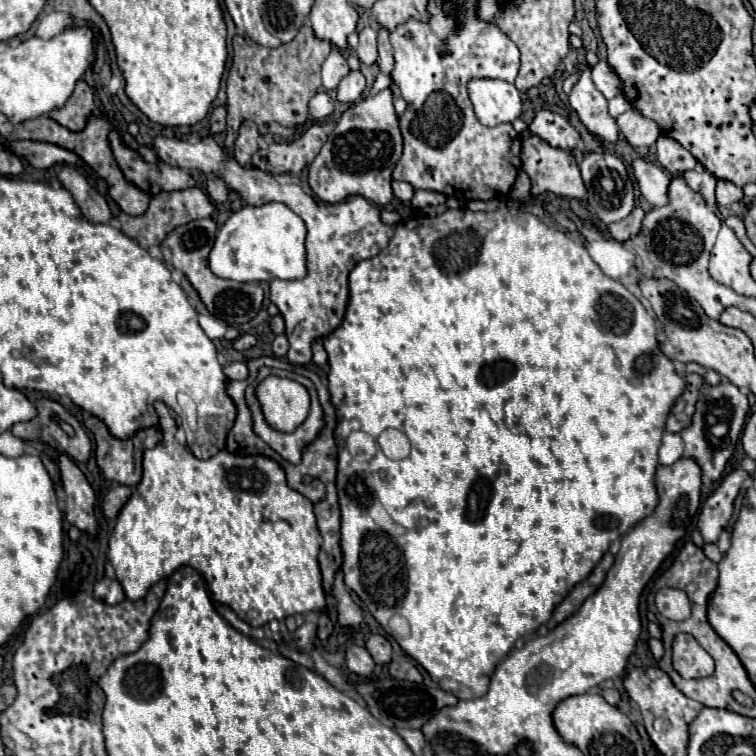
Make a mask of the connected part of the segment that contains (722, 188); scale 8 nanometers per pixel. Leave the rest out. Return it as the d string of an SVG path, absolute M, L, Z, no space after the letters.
M725 179L717 181L717 189L715 191L717 191L717 203L725 205L725 207L729 207L733 201L743 199L743 189L737 187L735 183L725 181Z

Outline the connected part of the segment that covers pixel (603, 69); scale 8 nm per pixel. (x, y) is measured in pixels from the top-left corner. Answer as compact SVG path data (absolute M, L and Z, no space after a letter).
M599 61L593 67L593 81L595 81L597 89L601 91L607 100L612 99L621 92L619 77L611 71L611 67L605 61Z

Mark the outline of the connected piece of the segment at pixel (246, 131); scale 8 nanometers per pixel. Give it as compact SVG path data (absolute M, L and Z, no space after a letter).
M253 121L241 123L239 135L235 139L235 151L233 151L233 155L235 155L235 159L237 159L239 165L247 165L251 161L251 155L259 149L257 139L259 139L257 125Z

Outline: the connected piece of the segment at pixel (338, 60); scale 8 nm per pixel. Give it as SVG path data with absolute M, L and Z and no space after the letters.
M333 47L321 69L323 87L325 87L325 89L335 89L335 87L339 85L339 81L341 81L347 73L349 73L349 65L347 65L343 53L341 53L337 47Z

